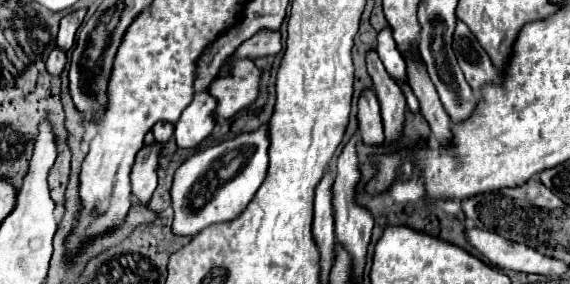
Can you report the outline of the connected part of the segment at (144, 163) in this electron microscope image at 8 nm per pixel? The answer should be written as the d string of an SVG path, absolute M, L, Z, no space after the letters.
M144 146L138 152L134 168L132 168L132 194L138 198L142 206L146 206L156 190L156 168L158 168L160 146Z

